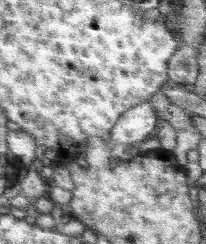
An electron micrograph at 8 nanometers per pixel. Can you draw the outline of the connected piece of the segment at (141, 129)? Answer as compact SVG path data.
M150 101L134 106L123 114L122 120L115 126L114 144L127 143L129 147L142 144L152 135L156 135L162 122L159 111Z

